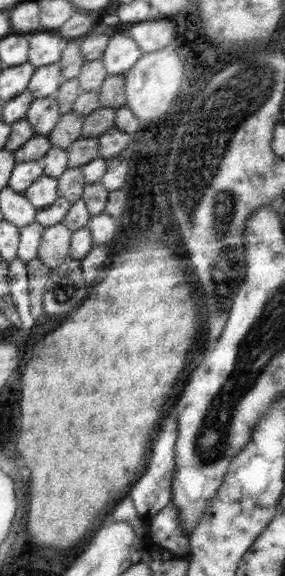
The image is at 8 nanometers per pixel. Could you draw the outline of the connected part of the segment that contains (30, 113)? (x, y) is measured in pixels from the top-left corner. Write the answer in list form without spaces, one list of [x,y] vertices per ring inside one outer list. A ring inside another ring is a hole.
[[[54,96],[35,98],[28,107],[25,119],[30,123],[35,135],[48,136],[61,117]]]

